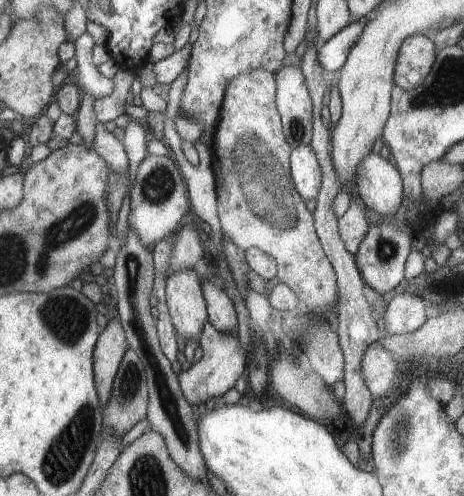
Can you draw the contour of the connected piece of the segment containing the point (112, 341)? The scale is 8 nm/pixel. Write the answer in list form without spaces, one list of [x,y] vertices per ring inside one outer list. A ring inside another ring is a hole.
[[[119,318],[110,320],[104,333],[100,334],[99,345],[95,349],[95,382],[104,406],[110,401],[113,381],[127,348],[127,339]]]

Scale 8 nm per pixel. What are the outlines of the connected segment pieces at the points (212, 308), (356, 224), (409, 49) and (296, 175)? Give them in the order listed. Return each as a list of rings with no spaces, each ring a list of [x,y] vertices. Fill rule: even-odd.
[[[209,279],[200,280],[200,287],[203,287],[203,298],[208,306],[208,318],[211,319],[211,324],[220,331],[236,329],[237,313],[226,292]]]
[[[358,196],[354,197],[352,206],[337,220],[339,236],[350,255],[357,253],[369,228],[365,218],[366,206]]]
[[[416,34],[409,37],[399,51],[395,85],[408,91],[423,84],[434,68],[437,57],[432,35]]]
[[[310,145],[300,146],[291,153],[291,174],[295,188],[304,201],[315,201],[319,197],[322,189],[322,168]]]

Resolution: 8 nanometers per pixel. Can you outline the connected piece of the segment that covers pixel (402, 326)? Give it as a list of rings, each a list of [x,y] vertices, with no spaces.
[[[397,292],[389,297],[388,310],[384,314],[384,333],[387,335],[404,335],[415,332],[427,322],[428,304],[419,297],[409,293]]]

